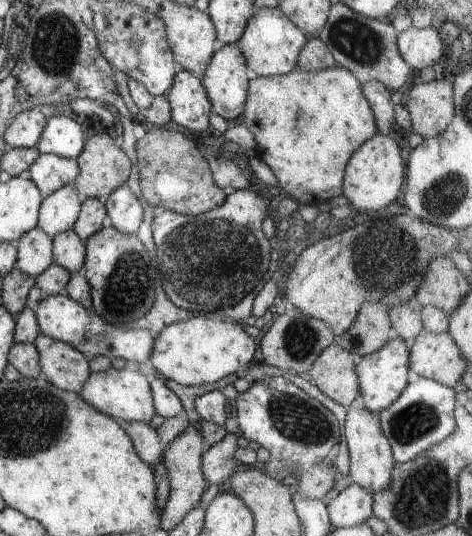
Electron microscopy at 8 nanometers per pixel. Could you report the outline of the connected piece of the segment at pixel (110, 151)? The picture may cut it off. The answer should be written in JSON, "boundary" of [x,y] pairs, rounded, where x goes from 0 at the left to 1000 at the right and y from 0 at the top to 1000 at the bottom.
{"boundary":[[[208,250],[182,265],[176,284],[163,293],[167,328],[155,338],[165,364],[184,371],[222,373],[239,356],[267,343],[280,315],[273,293],[242,267],[242,259],[225,250]]]}

